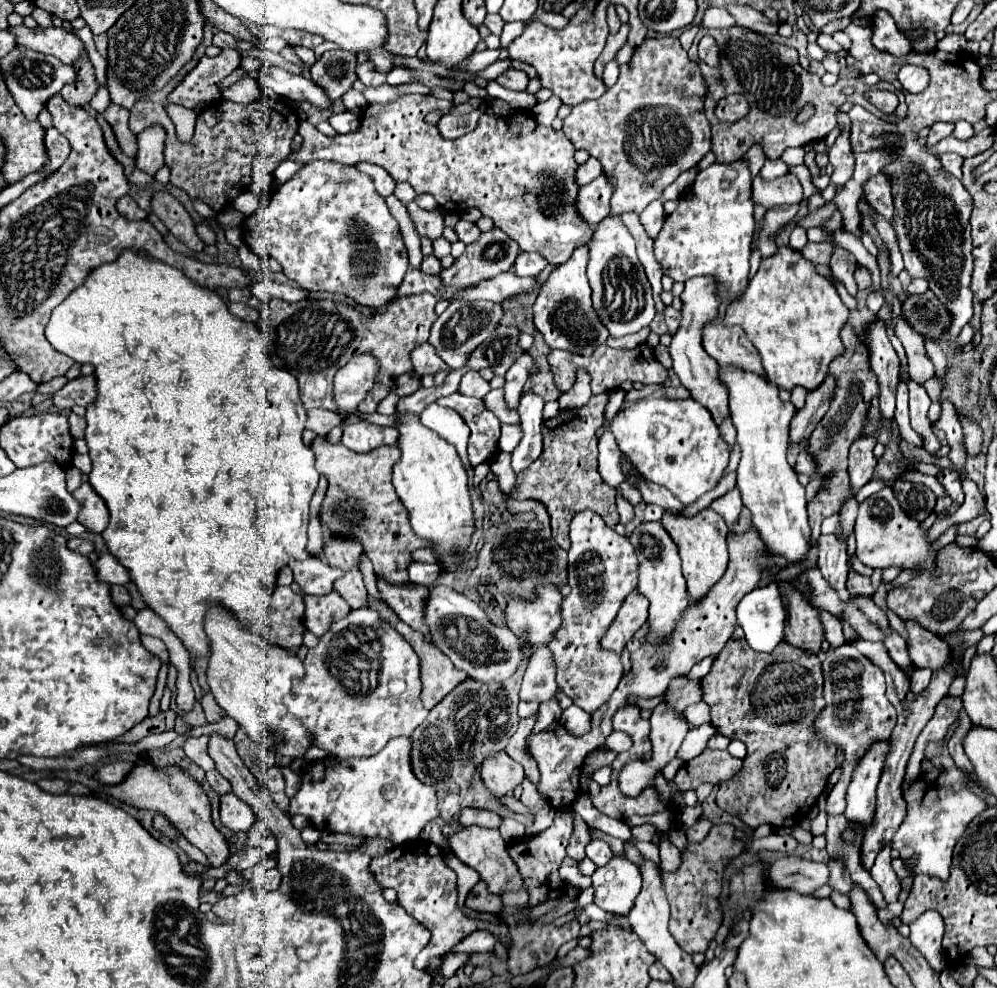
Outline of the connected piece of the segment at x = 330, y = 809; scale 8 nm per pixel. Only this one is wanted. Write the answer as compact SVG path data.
M392 738L392 742L388 742L388 746L384 746L382 752L370 758L346 758L346 760L330 758L330 760L324 760L328 768L322 768L320 770L322 774L316 774L312 768L304 769L301 775L302 788L290 800L290 812L306 816L310 824L322 832L356 834L362 838L378 836L398 846L412 842L412 838L420 836L426 822L438 818L438 810L436 810L436 790L416 780L410 768L408 750L410 750L410 738Z

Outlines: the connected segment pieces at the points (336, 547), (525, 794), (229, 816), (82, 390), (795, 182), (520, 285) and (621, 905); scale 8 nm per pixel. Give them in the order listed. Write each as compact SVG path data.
M328 538L320 558L342 572L348 572L352 568L360 568L360 554L362 550L358 542L332 542L332 538Z
M524 780L522 782L522 796L520 796L520 800L522 800L522 804L526 804L532 810L532 814L536 814L546 804L540 798L540 792L536 790L536 786L530 780Z
M226 794L220 798L220 822L232 832L246 832L254 824L256 816L248 804L238 800L236 796Z
M80 376L76 380L70 380L52 398L54 398L54 406L58 406L58 408L72 408L72 406L86 408L96 400L96 378Z
M760 174L752 176L752 200L766 210L784 204L802 202L802 184L794 174L784 174L774 180L764 180Z
M508 270L488 282L480 282L480 286L474 286L472 290L464 290L464 294L456 294L456 300L502 302L510 296L530 292L532 286L534 286L534 278L516 278L516 274L512 274L512 270Z
M614 856L606 866L596 868L596 872L592 874L592 884L594 902L602 910L626 916L632 910L636 896L640 894L642 878L636 864L626 858Z

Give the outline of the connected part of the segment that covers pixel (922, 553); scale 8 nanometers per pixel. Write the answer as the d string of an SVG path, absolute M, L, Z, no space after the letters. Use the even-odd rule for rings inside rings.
M886 486L860 504L856 518L856 556L870 568L884 570L890 566L898 566L904 570L916 570L918 574L932 574L936 570L938 550L934 548L934 542L928 540L926 530L920 528L920 522L910 518L900 508L894 490Z

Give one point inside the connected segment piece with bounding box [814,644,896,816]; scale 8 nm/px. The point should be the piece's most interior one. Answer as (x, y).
(857, 713)

